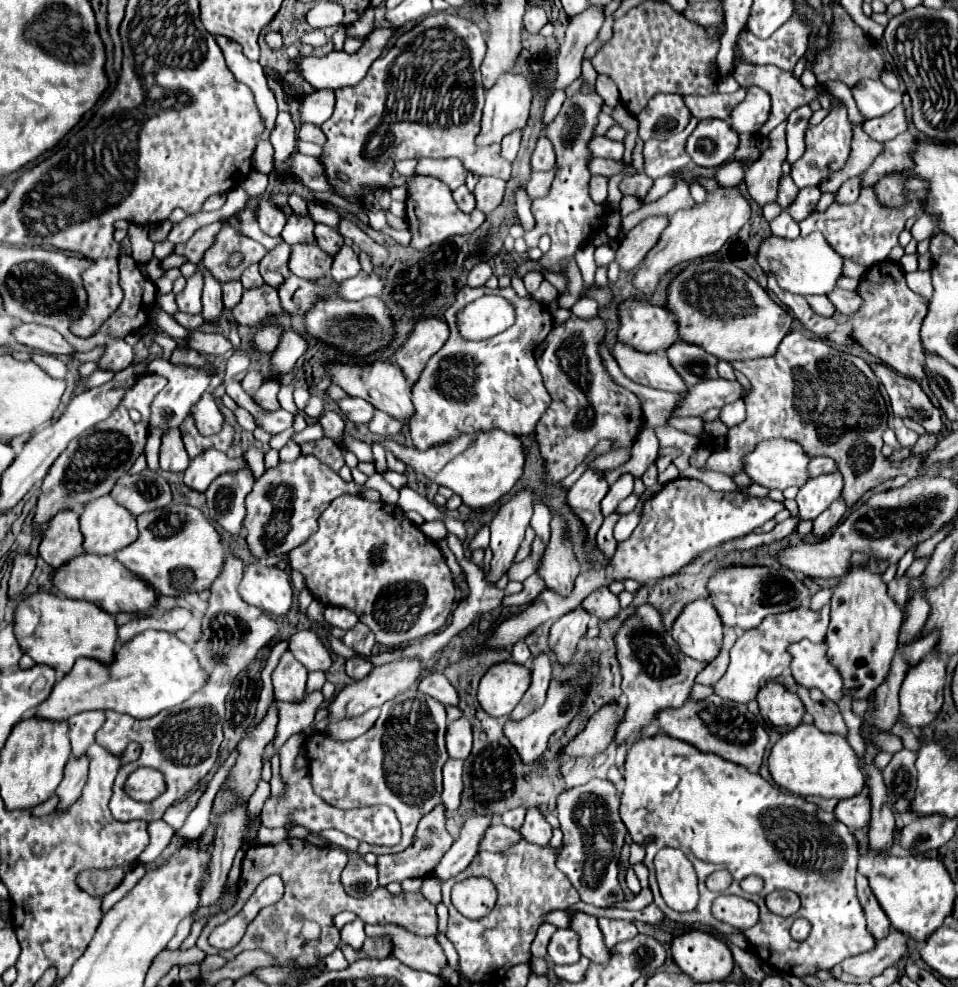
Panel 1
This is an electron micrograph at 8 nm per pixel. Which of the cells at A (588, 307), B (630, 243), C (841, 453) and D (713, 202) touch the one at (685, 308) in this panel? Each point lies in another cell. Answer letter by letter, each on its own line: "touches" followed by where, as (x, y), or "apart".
A: apart
B: apart
C: touches (763, 356)
D: touches (691, 261)

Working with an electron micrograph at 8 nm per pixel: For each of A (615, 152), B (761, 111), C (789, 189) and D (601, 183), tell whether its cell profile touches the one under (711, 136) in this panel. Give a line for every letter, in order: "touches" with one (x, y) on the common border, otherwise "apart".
A: apart
B: touches (732, 128)
C: apart
D: apart

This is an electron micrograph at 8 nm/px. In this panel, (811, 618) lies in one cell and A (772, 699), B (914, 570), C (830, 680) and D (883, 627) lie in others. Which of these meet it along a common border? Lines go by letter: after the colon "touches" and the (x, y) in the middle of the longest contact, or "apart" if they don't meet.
A: touches (762, 686)
B: apart
C: touches (798, 642)
D: touches (827, 626)

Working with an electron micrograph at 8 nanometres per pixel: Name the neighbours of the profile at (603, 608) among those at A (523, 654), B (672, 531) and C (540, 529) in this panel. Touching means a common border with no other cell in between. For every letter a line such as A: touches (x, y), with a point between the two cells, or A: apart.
A: apart
B: touches (591, 592)
C: apart

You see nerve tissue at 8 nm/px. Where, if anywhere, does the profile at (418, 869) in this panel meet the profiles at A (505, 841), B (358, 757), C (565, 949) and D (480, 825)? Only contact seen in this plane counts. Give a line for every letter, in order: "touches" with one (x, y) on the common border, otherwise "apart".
A: apart
B: touches (413, 835)
C: apart
D: touches (441, 858)

